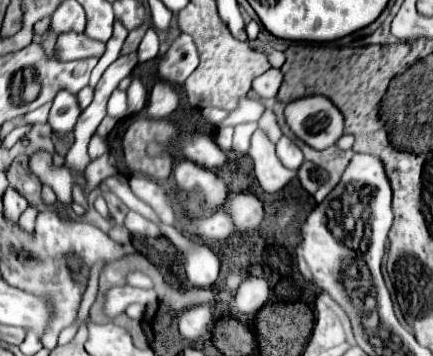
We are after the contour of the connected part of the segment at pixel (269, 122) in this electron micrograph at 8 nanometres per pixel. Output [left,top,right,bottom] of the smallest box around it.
[258,109,282,143]

